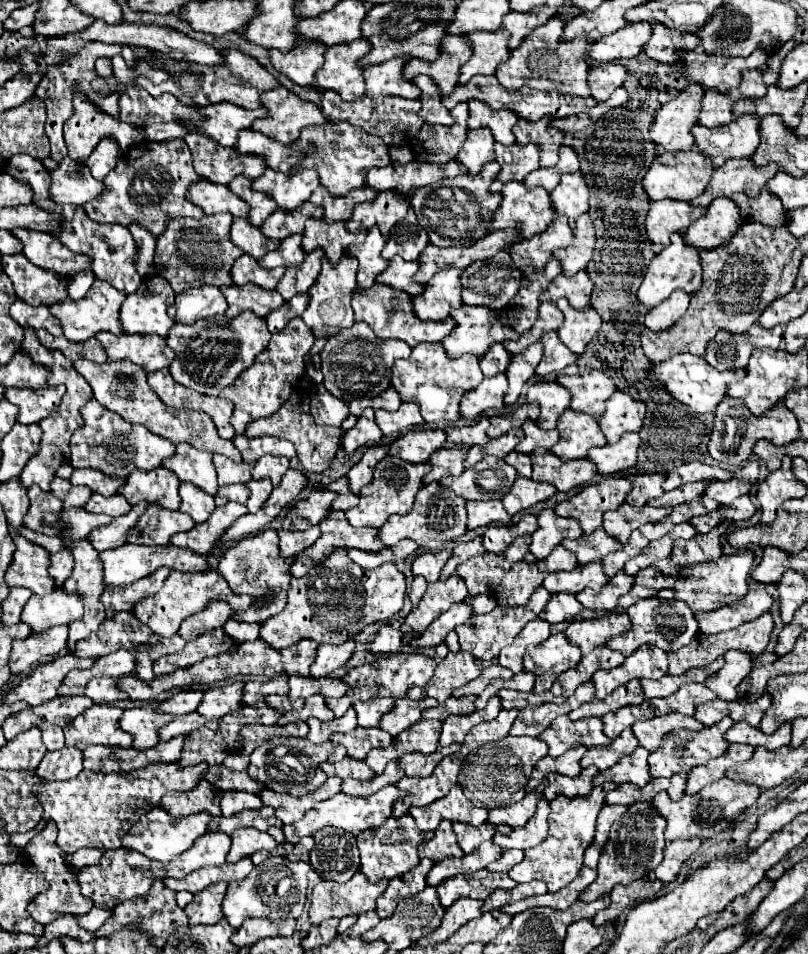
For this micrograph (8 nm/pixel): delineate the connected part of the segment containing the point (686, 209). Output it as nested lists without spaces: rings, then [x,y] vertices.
[[[673,200],[651,202],[651,208],[645,220],[647,238],[653,244],[667,246],[669,236],[673,232],[683,234],[689,228],[689,224],[693,224],[706,211],[707,208],[692,207],[689,202],[673,202]]]

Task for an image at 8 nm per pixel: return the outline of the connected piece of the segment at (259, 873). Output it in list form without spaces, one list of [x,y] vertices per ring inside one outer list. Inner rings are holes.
[[[287,862],[281,864],[263,864],[253,868],[253,872],[243,878],[229,882],[229,890],[223,902],[223,914],[229,924],[239,928],[247,918],[299,918],[305,906],[305,888],[307,872],[311,866],[307,862]]]

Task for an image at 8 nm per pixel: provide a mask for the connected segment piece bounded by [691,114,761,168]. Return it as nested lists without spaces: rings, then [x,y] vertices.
[[[741,116],[735,122],[709,130],[705,126],[693,126],[693,138],[699,152],[711,158],[713,168],[723,166],[731,158],[751,158],[757,148],[757,122],[759,118]]]

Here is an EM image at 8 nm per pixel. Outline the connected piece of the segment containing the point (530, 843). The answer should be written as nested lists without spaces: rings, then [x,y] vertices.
[[[541,798],[539,806],[537,806],[537,812],[529,818],[529,822],[521,830],[513,830],[507,836],[495,834],[493,842],[499,844],[501,848],[519,848],[519,850],[527,850],[527,848],[537,846],[539,842],[545,840],[549,812],[551,812],[549,802],[545,798]]]

